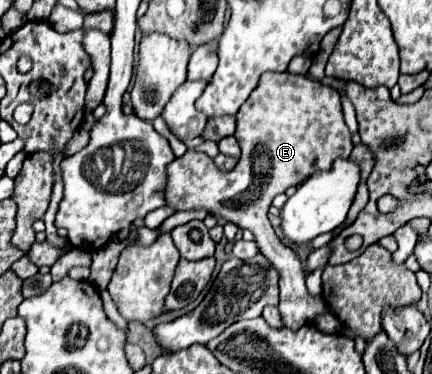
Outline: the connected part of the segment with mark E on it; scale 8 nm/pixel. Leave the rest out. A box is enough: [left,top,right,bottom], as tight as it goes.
[164,73,354,331]

